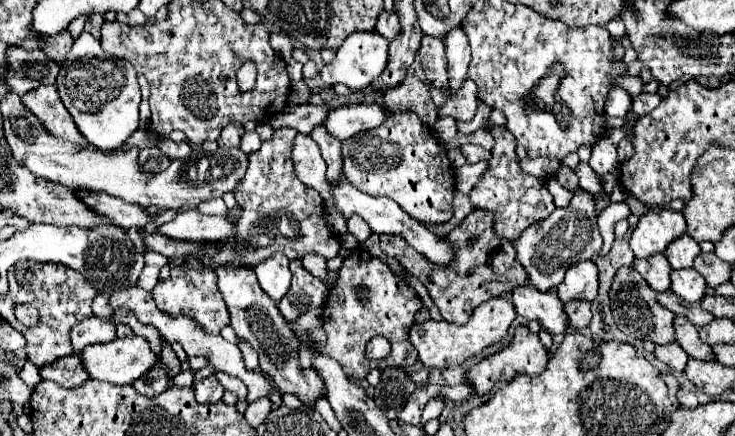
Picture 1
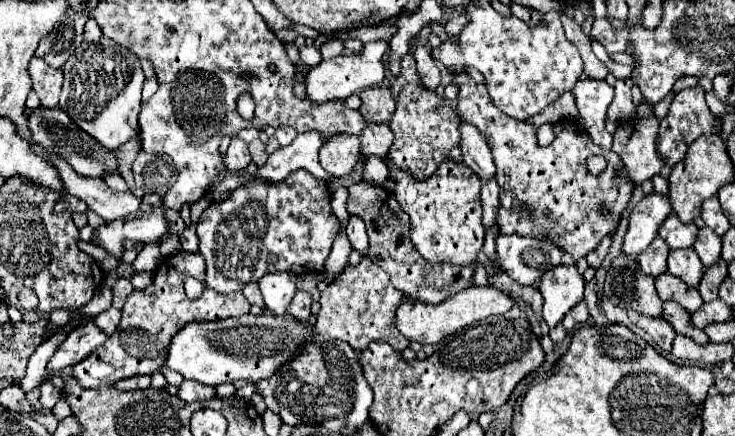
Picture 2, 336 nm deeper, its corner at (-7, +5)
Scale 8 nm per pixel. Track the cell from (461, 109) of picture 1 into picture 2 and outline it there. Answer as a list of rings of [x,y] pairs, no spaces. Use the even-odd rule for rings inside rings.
[[[461,120],[461,126],[459,126],[459,132],[461,132],[461,152],[463,152],[463,162],[475,170],[475,174],[479,174],[481,180],[489,180],[495,176],[495,164],[493,164],[493,156],[491,156],[491,150],[487,146],[487,142],[483,140],[481,132]]]

